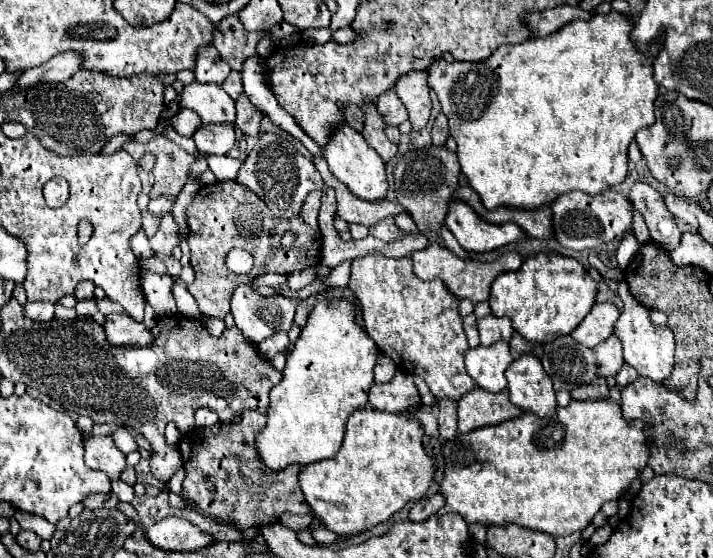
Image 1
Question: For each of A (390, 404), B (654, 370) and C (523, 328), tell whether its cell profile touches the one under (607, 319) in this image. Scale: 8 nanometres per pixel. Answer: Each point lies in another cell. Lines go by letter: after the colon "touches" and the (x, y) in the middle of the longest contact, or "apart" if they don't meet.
A: apart
B: touches (616, 322)
C: touches (582, 320)

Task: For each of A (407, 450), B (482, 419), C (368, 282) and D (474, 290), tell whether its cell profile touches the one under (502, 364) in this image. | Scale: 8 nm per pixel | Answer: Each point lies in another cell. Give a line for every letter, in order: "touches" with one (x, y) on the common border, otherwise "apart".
A: apart
B: touches (490, 391)
C: touches (466, 368)
D: apart

